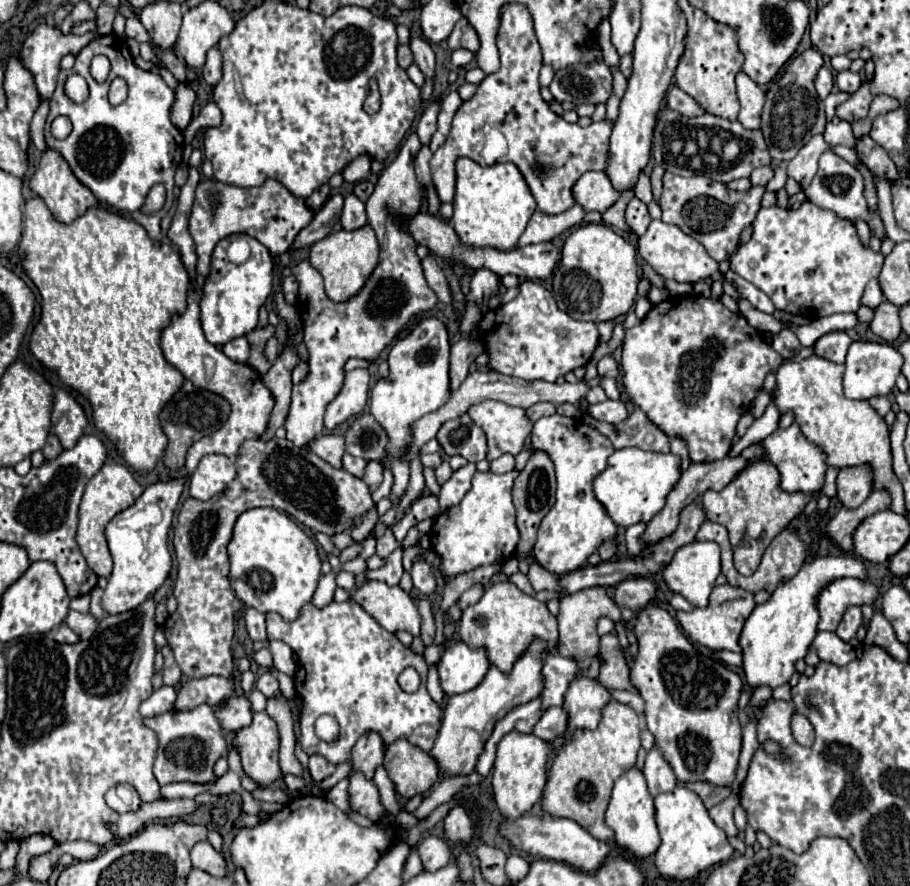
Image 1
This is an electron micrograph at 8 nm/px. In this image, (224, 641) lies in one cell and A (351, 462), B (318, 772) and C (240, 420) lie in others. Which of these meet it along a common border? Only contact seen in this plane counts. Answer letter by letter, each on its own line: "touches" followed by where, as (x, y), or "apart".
A: touches (352, 474)
B: apart
C: touches (241, 443)

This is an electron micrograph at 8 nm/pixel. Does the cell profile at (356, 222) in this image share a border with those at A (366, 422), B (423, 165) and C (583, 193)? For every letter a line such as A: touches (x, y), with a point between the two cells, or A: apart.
A: apart
B: apart
C: apart

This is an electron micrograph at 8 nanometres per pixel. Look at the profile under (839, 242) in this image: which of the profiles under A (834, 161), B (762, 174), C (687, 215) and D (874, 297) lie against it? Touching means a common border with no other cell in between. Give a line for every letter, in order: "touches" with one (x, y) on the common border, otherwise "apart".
A: touches (830, 210)
B: apart
C: touches (755, 216)
D: touches (864, 288)

